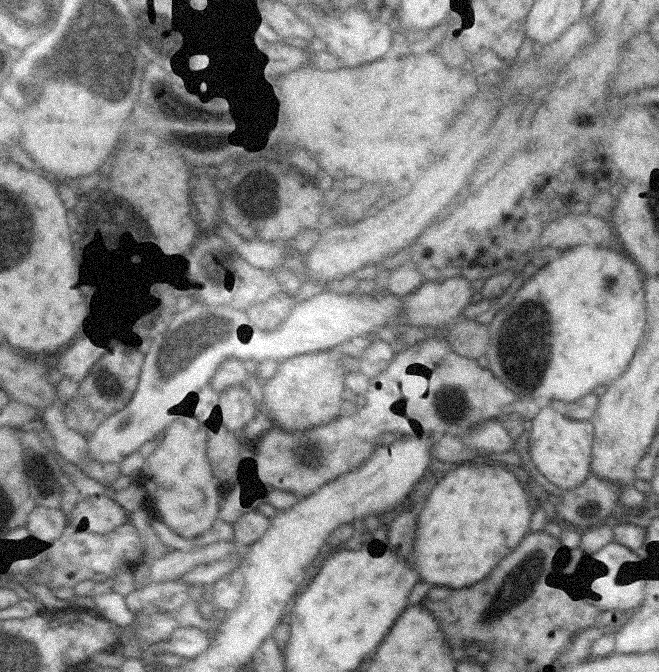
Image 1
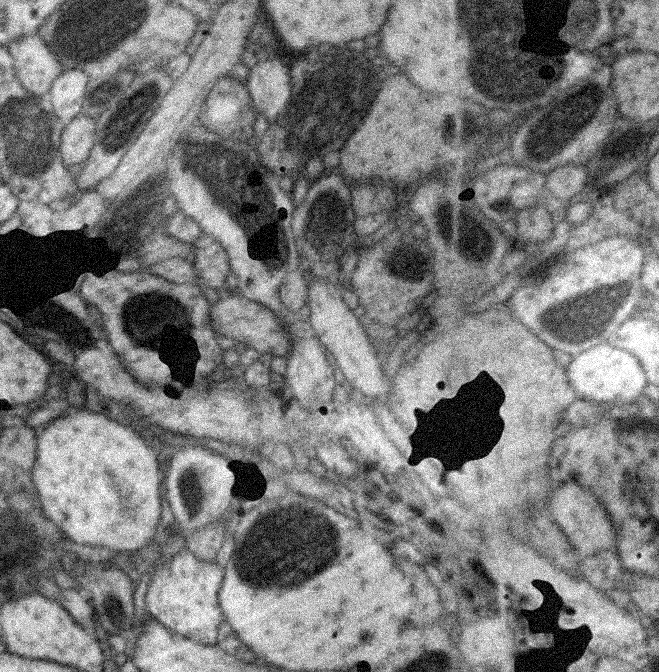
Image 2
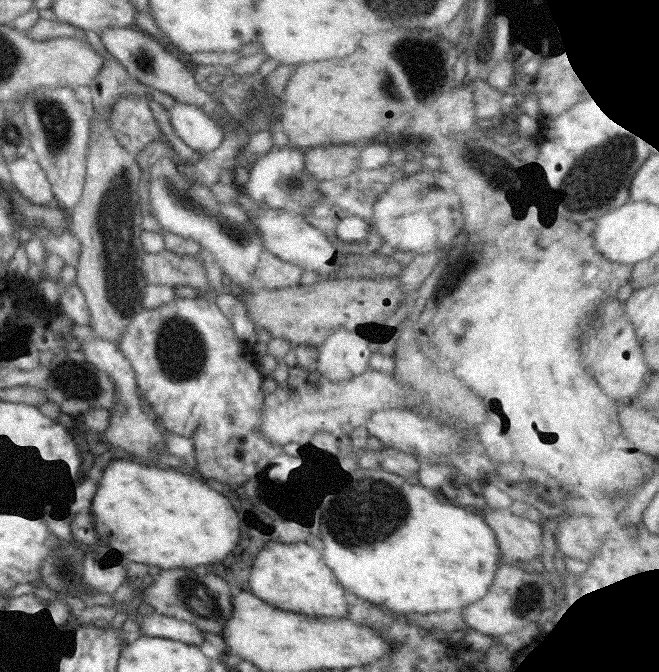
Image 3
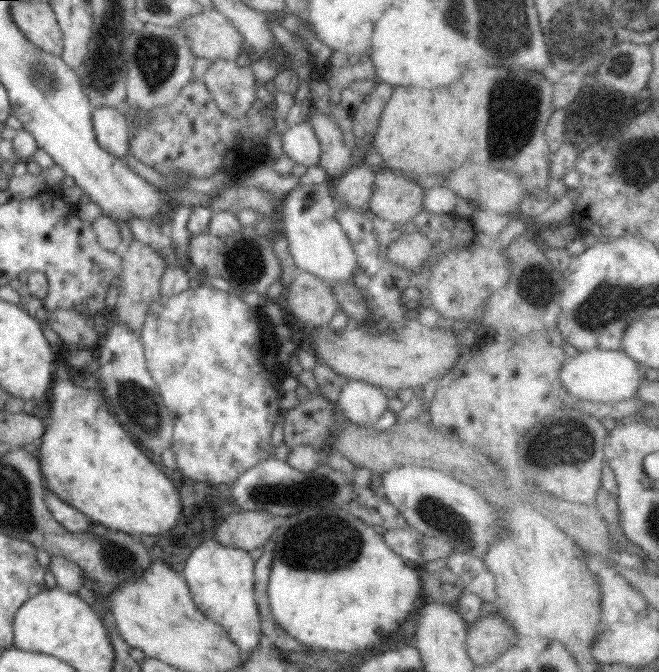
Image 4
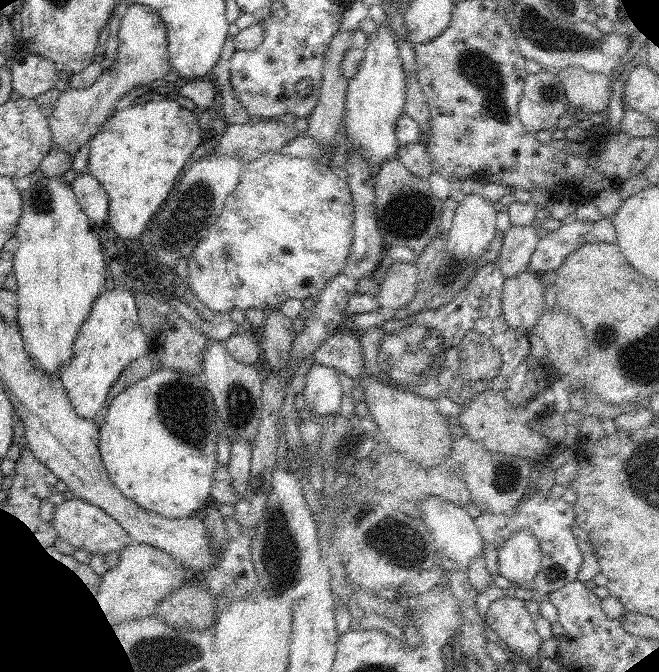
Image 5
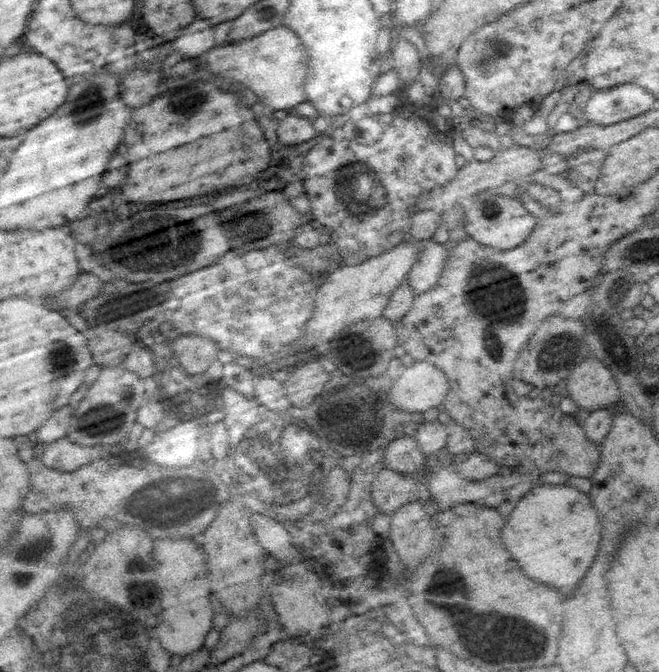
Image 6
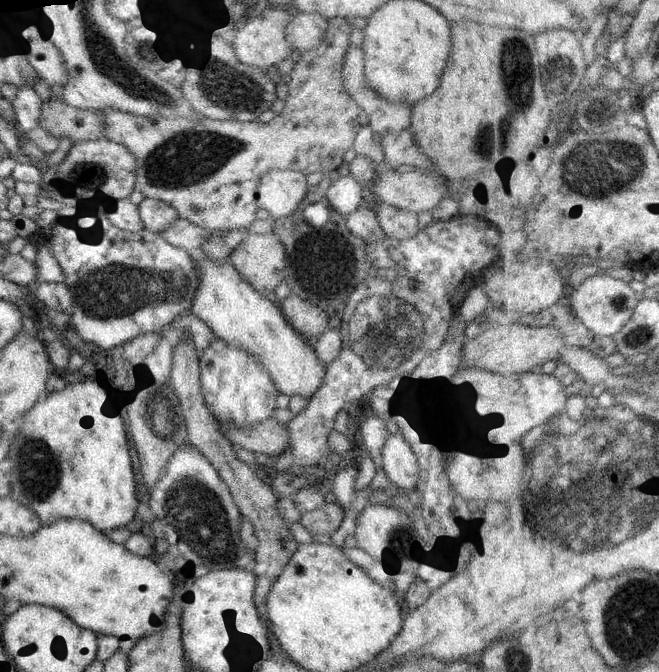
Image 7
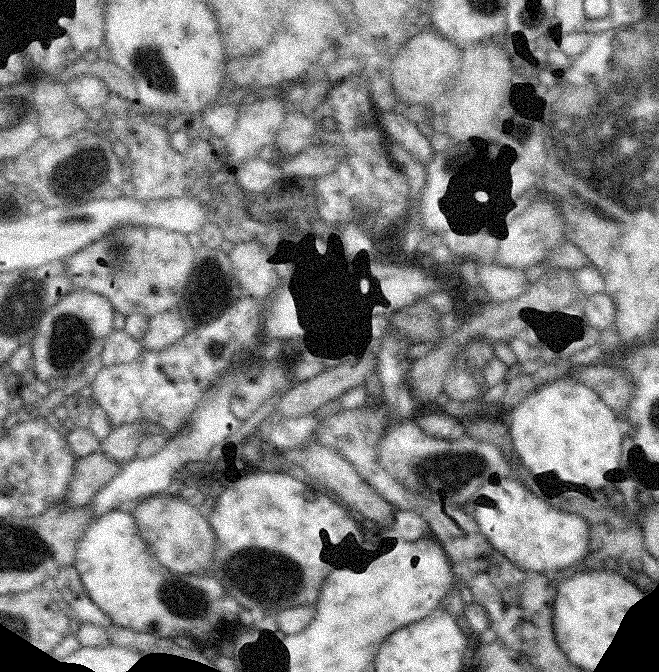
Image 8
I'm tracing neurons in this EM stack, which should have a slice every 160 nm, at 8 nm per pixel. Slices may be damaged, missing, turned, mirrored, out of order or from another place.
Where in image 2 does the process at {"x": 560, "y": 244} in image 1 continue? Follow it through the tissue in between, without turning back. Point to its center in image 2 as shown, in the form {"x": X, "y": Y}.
{"x": 429, "y": 609}

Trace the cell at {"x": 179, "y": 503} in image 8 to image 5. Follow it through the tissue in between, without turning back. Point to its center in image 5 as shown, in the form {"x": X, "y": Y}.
{"x": 142, "y": 48}

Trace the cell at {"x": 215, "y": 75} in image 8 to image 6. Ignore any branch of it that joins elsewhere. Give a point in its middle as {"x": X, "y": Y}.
{"x": 553, "y": 531}

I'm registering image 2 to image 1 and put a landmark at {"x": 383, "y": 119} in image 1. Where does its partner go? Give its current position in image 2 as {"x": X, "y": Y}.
{"x": 479, "y": 351}

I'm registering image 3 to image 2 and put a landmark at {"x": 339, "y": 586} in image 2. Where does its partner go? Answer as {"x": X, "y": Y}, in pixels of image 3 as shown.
{"x": 422, "y": 534}

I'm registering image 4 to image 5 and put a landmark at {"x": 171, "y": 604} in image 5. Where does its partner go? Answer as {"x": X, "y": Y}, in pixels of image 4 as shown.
{"x": 474, "y": 659}

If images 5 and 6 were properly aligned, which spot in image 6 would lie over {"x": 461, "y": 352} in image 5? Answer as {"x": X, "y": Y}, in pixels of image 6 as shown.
{"x": 320, "y": 494}

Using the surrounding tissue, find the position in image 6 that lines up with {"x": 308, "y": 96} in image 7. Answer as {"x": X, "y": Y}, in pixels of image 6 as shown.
{"x": 529, "y": 417}

